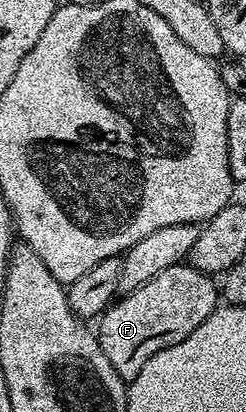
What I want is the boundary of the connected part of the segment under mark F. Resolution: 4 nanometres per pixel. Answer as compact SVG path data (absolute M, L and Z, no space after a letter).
M188 262L176 263L171 269L163 269L159 277L151 277L147 285L139 285L139 289L110 303L96 320L95 334L115 373L123 380L132 381L155 353L163 353L163 349L179 345L183 337L191 337L218 306L219 287L214 276L204 275Z

